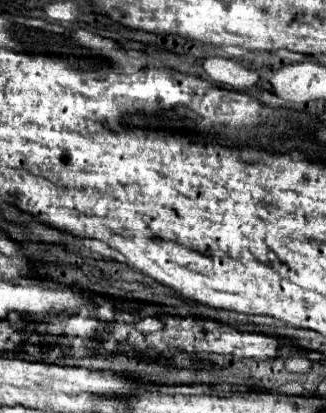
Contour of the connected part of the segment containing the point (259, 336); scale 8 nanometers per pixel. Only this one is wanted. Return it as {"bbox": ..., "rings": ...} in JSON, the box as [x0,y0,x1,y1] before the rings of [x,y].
{"bbox":[236,332,282,358],"rings":[[[246,332],[248,334],[248,352],[236,352],[236,356],[246,356],[246,358],[272,358],[276,356],[276,346],[282,342],[272,336],[272,334],[262,334],[262,332]]]}

